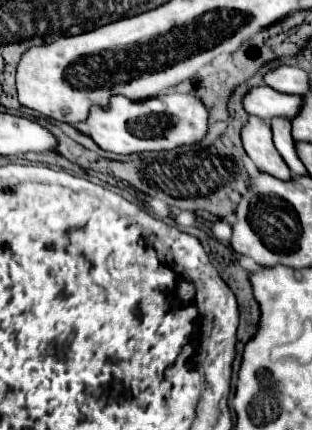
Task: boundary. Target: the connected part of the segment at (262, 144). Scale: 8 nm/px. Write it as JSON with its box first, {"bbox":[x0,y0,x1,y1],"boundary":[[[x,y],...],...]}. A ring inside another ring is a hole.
{"bbox":[240,116,292,180],"boundary":[[[250,116],[240,136],[242,136],[246,154],[254,160],[258,170],[272,174],[278,180],[292,178],[288,166],[284,166],[284,160],[280,158],[280,154],[276,154],[276,148],[272,146],[272,132],[270,132],[268,122],[264,122],[262,118]]]}

